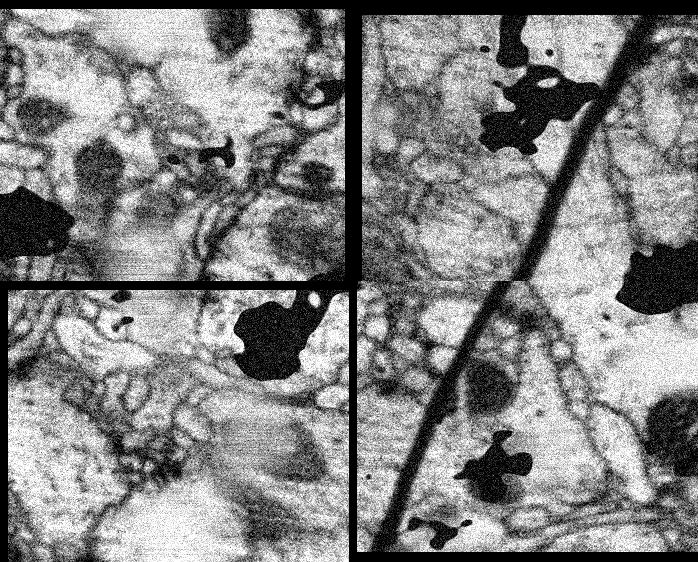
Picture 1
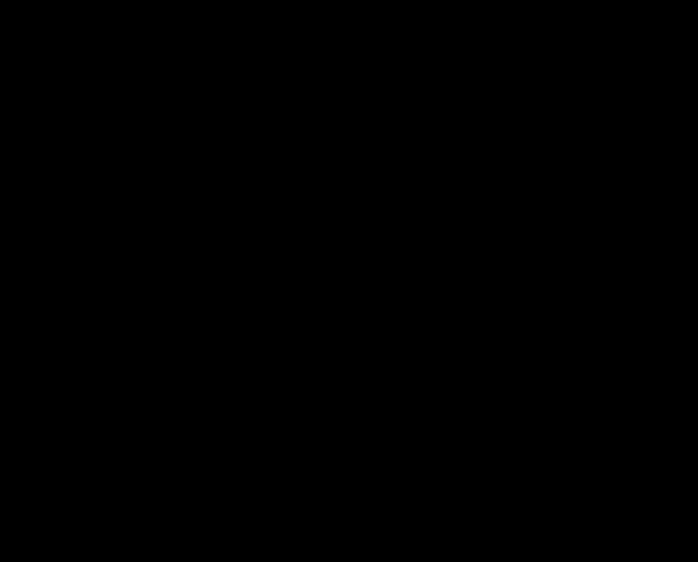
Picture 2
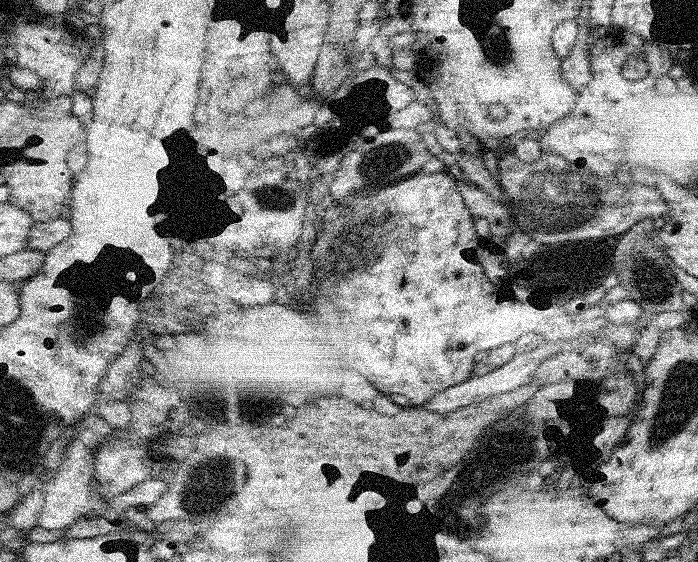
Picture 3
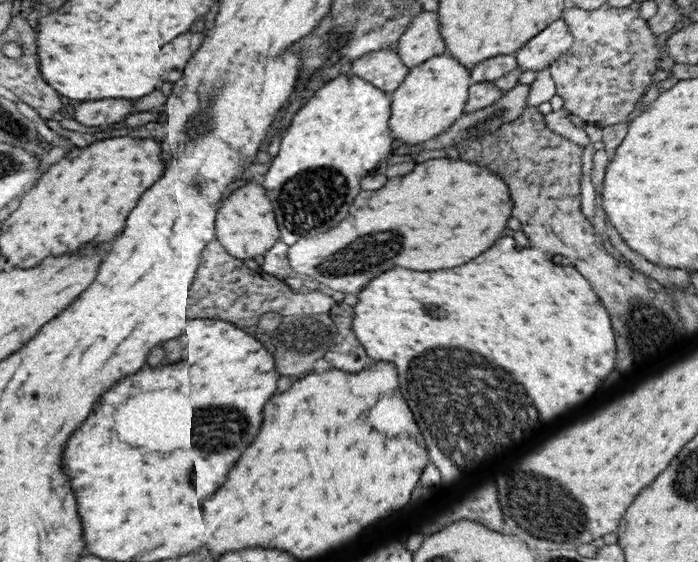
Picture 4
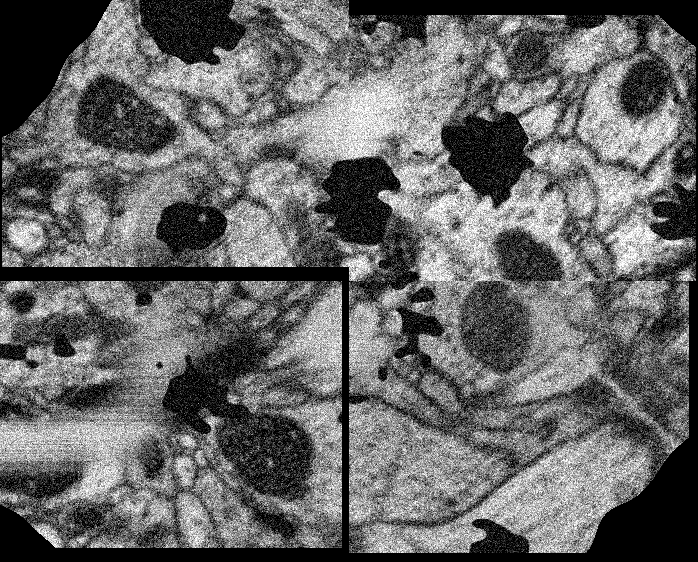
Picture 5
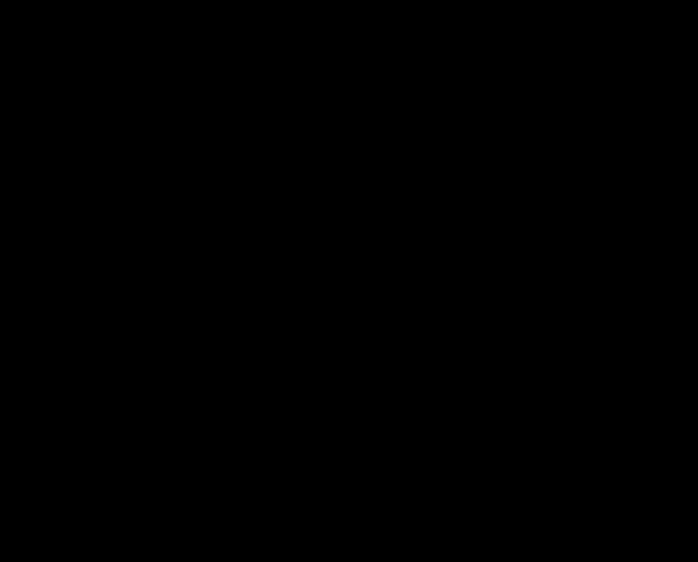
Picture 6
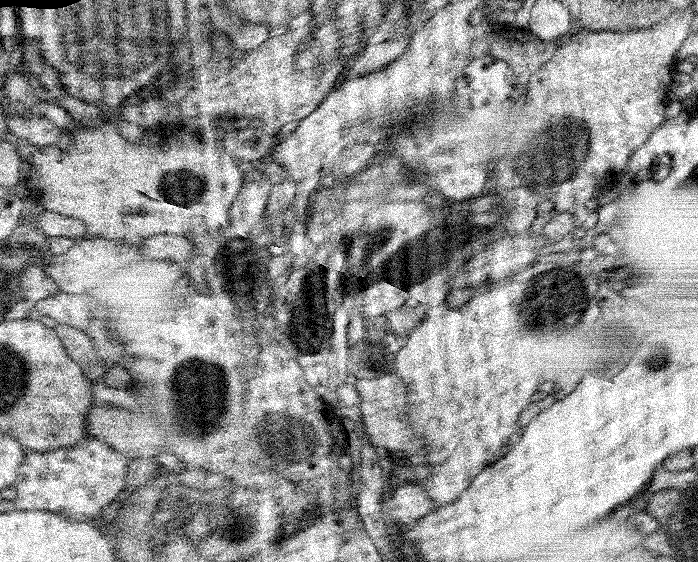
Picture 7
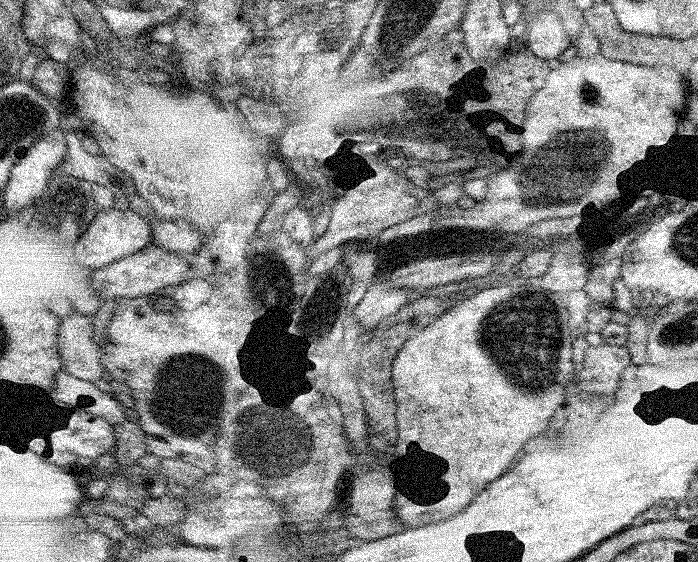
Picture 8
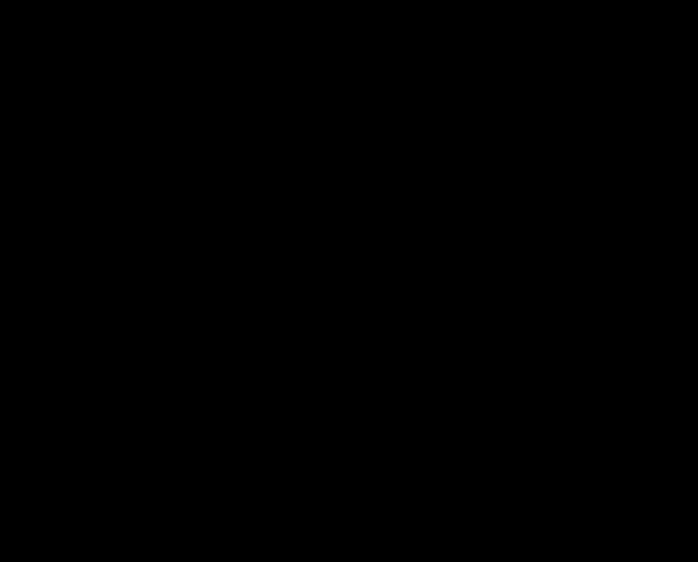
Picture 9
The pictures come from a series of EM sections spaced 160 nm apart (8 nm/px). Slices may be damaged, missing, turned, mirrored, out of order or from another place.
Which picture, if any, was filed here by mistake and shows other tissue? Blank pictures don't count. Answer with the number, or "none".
4

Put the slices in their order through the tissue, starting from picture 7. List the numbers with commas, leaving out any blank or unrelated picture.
7, 8, 5, 3, 1

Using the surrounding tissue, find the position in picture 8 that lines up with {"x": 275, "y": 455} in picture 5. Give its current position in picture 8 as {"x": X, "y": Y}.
{"x": 514, "y": 367}

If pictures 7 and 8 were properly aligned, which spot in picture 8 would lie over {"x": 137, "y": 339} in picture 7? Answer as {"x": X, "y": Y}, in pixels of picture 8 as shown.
{"x": 136, "y": 332}

